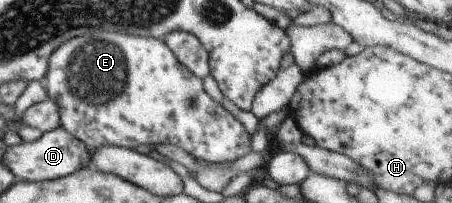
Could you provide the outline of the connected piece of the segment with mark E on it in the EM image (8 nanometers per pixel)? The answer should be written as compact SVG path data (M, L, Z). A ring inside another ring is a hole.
M101 29L95 31L95 33L89 32L89 35L84 34L73 37L57 46L47 57L47 70L44 78L44 91L47 99L53 99L58 108L58 126L74 139L81 141L88 150L92 151L94 148L104 144L130 149L139 147L139 145L153 145L157 147L162 144L170 144L191 155L195 160L198 159L207 162L207 164L231 162L245 156L250 151L251 137L246 133L241 123L231 113L225 111L221 104L216 103L206 95L202 87L202 81L195 78L183 65L180 65L160 39L118 32L109 33L109 31L101 31Z

